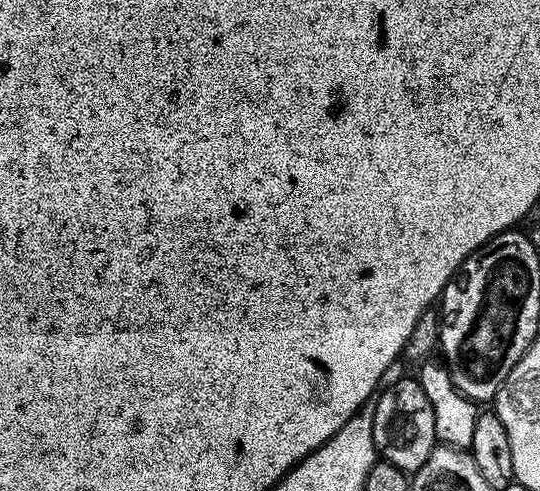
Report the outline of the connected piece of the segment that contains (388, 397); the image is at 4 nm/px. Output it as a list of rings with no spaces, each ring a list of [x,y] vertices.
[[[415,376],[404,377],[393,385],[387,385],[379,390],[375,398],[372,434],[376,451],[383,460],[394,463],[394,467],[411,475],[420,470],[438,444],[434,431],[434,407],[430,407],[430,399],[426,399],[426,391],[422,391]]]

